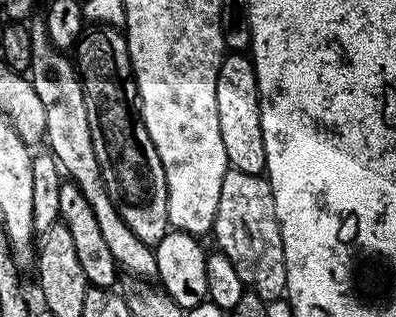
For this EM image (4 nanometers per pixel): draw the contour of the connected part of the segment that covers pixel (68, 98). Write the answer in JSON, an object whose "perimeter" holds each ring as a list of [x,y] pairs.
{"perimeter":[[[32,17],[29,22],[31,32],[31,69],[29,77],[33,84],[33,92],[41,99],[45,107],[45,139],[46,149],[59,163],[62,173],[85,196],[89,208],[95,217],[94,229],[99,229],[98,241],[109,248],[116,267],[135,278],[158,279],[157,256],[150,245],[143,243],[138,236],[126,226],[121,218],[114,200],[103,186],[103,178],[97,154],[93,152],[93,136],[89,132],[89,108],[85,108],[85,92],[79,82],[79,71],[74,61],[64,51],[58,50],[47,31],[46,21],[42,17]]]}

